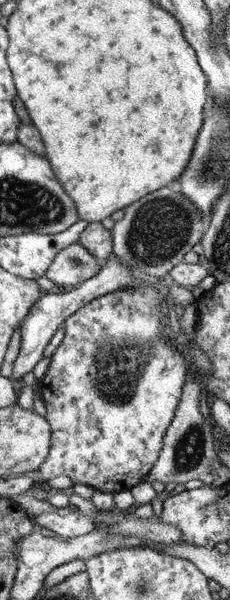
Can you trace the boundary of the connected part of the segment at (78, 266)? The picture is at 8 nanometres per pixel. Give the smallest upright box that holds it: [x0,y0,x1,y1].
[44,242,101,287]

